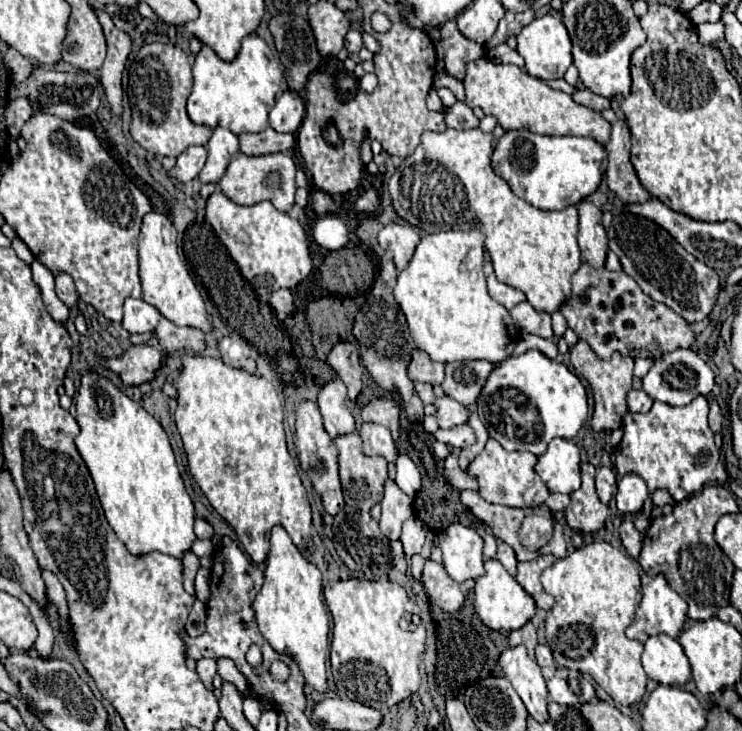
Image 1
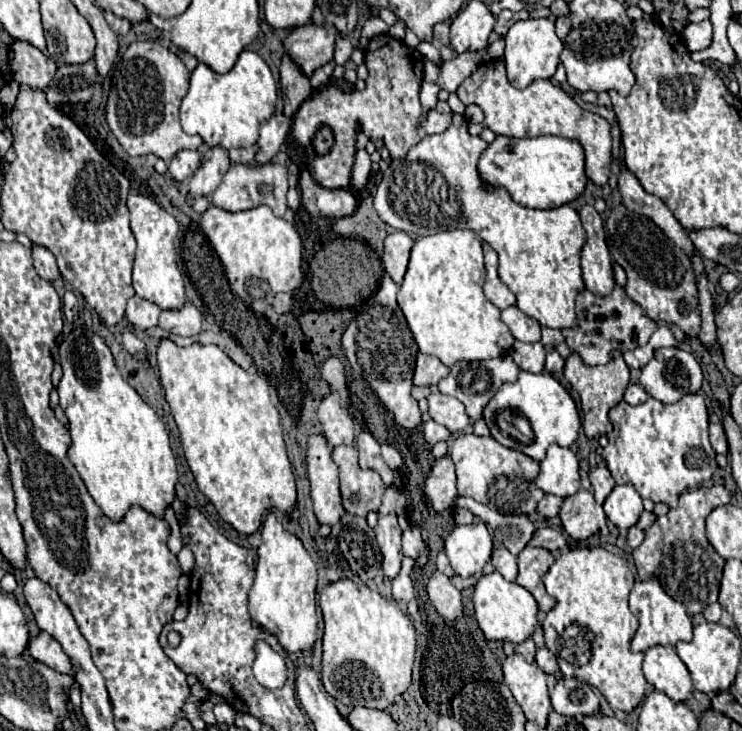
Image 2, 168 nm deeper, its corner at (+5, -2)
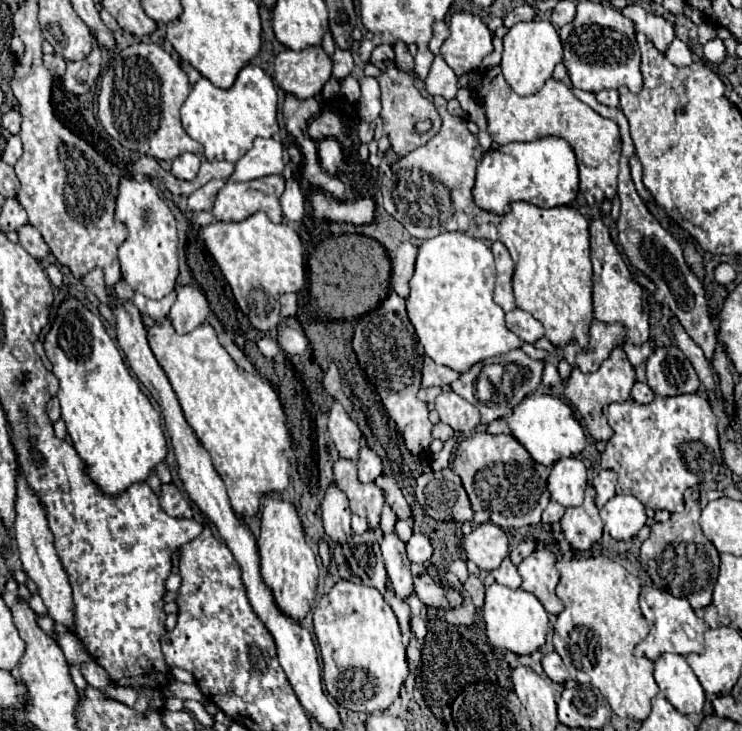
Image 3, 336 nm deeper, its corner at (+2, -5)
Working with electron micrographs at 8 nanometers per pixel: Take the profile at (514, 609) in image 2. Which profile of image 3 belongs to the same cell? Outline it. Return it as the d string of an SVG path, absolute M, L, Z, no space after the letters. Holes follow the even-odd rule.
M492 584L486 588L486 602L484 602L484 626L488 642L494 648L510 650L518 656L528 656L540 650L546 642L548 634L548 612L540 604L540 600L524 590L512 590L502 584Z

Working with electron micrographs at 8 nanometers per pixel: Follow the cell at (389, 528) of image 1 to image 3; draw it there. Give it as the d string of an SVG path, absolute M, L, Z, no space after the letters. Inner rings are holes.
M392 532L392 534L386 534L382 538L380 548L382 548L386 572L388 572L388 578L392 582L392 588L394 588L396 596L400 596L400 598L412 596L414 582L412 582L410 560L406 556L404 542L396 536L396 532Z

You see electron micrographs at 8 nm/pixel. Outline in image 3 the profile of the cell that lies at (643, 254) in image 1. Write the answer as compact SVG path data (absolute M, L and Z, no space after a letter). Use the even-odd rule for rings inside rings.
M572 88L572 92L584 104L594 108L598 114L614 120L620 126L620 134L622 134L622 158L620 158L620 176L618 176L618 196L620 196L620 202L622 202L620 218L618 218L620 244L622 244L626 256L630 258L630 262L656 284L652 300L658 302L658 304L666 304L670 308L670 312L682 322L682 326L686 328L690 338L704 350L708 364L712 364L718 338L716 338L716 328L714 328L710 314L708 314L704 286L696 278L696 274L690 270L690 266L686 264L680 244L660 226L656 216L648 210L648 206L644 204L644 200L638 196L638 192L634 188L634 182L632 182L632 176L630 176L630 158L634 156L634 142L630 138L626 116L622 114L620 108L610 108L610 106L600 104L592 92L584 92L584 90L578 90L578 88Z

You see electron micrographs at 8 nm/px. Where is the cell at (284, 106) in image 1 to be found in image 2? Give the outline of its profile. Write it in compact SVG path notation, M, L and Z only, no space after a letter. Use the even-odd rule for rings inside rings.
M273 115L261 125L261 135L259 135L259 153L255 157L257 163L267 163L271 157L279 151L281 143L285 141L287 133L291 129L291 117L287 115Z

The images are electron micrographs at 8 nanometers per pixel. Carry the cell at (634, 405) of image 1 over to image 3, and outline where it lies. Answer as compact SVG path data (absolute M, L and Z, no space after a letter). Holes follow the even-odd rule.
M636 382L632 388L632 400L636 400L638 404L648 404L654 400L654 392L646 382Z

